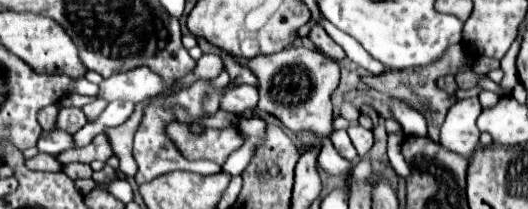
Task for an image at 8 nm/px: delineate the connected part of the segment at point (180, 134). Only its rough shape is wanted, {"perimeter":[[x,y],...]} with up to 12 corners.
{"perimeter":[[176,122],[168,134],[188,160],[220,166],[242,146],[238,128],[206,128],[192,136]]}

